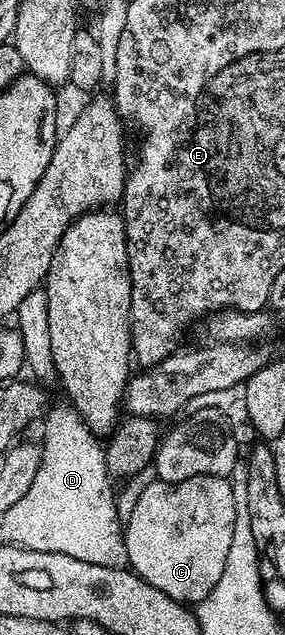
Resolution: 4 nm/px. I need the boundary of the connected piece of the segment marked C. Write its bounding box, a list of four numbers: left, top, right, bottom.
[123,476,237,605]

